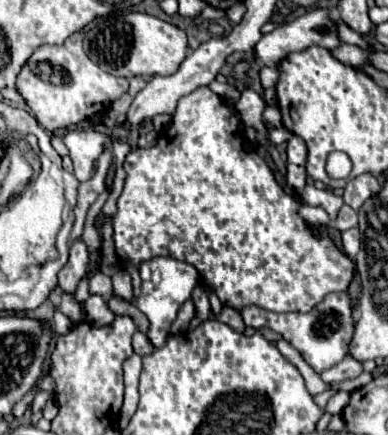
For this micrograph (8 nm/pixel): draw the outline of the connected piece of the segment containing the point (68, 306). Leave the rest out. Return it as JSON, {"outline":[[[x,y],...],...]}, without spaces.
{"outline":[[[63,294],[63,300],[61,304],[57,306],[57,310],[60,310],[67,317],[72,319],[73,323],[80,321],[83,314],[83,306],[79,300],[73,298],[73,294]]]}

